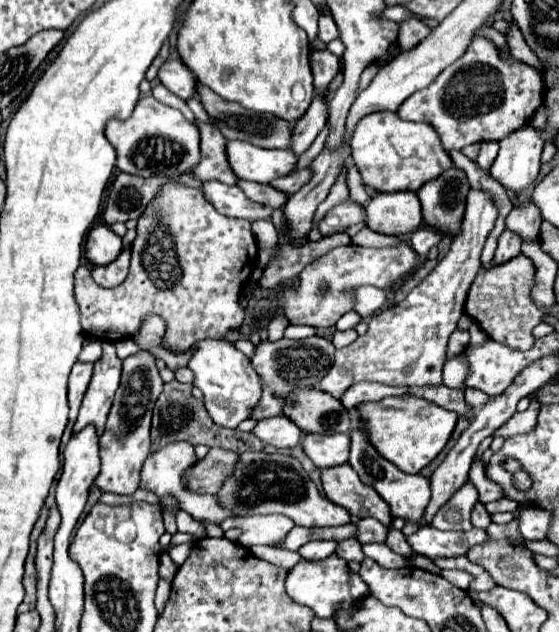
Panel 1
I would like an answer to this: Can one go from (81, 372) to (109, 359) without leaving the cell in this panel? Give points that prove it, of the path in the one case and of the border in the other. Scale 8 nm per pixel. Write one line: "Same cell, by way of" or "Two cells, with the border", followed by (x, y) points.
Two cells, with the border (75, 422), (84, 395), (88, 390), (88, 385), (90, 384), (92, 378), (94, 364)

